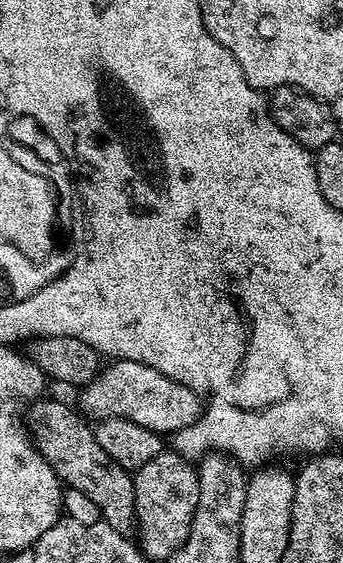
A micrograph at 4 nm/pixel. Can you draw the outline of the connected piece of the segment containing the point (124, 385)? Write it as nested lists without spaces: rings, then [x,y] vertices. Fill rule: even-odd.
[[[118,359],[110,364],[110,367],[109,364],[102,366],[96,377],[80,388],[79,407],[90,420],[126,419],[127,421],[135,421],[135,425],[143,425],[143,429],[151,429],[162,437],[169,437],[179,429],[196,423],[201,418],[202,396],[187,385],[175,382],[159,369],[151,369],[150,364],[143,365],[139,361],[131,361],[130,359]]]

